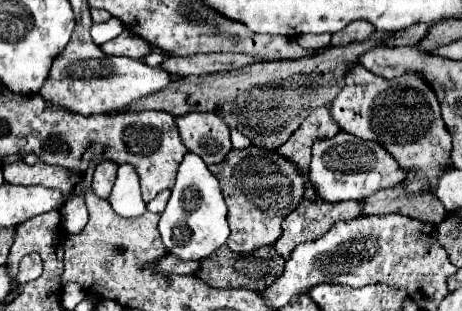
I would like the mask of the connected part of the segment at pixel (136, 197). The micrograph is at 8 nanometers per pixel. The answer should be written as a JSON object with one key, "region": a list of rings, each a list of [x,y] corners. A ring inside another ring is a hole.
{"region":[[[124,162],[118,166],[116,182],[110,192],[108,202],[112,204],[116,214],[122,214],[126,218],[144,216],[148,212],[146,202],[140,196],[140,178],[138,178],[138,172],[132,164]]]}

